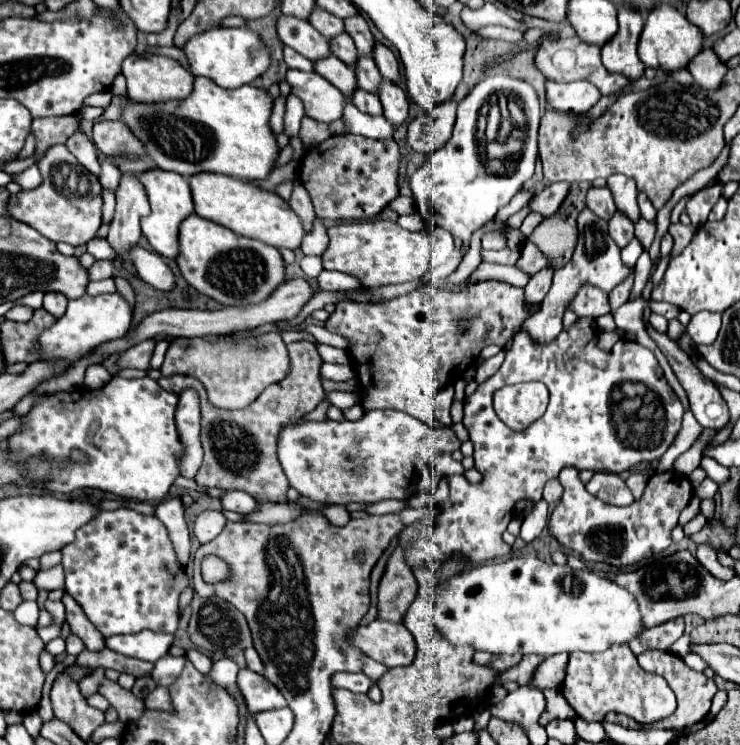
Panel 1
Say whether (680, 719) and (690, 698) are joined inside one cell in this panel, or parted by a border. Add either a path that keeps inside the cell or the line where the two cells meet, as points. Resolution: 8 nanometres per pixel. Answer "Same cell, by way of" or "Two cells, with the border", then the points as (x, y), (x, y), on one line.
Same cell, by way of (687, 709)

